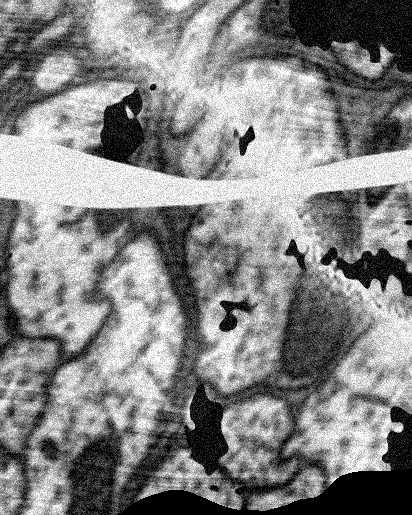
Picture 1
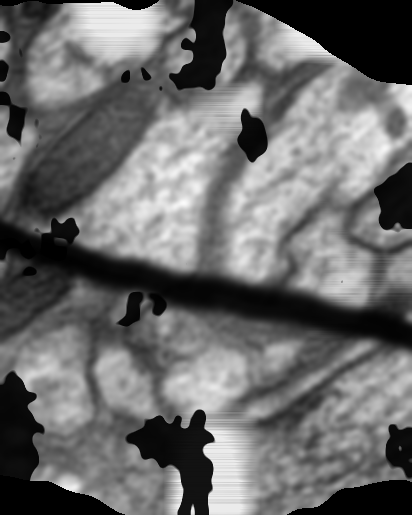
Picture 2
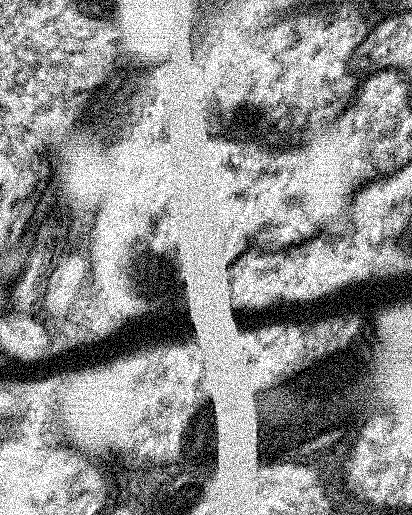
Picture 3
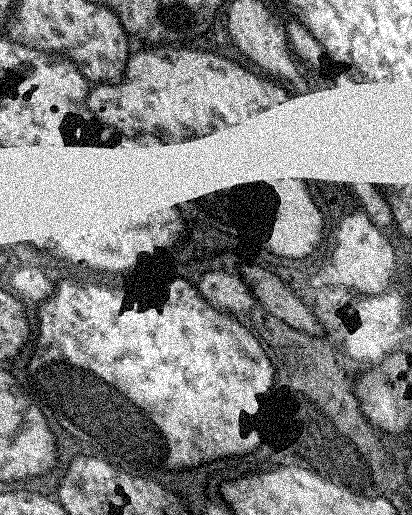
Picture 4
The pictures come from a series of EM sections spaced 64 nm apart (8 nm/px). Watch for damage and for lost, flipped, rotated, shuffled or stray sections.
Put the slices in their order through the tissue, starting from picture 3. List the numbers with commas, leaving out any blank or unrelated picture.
3, 1, 2, 4

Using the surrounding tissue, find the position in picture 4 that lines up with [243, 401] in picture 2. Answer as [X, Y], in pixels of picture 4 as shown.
[378, 229]

